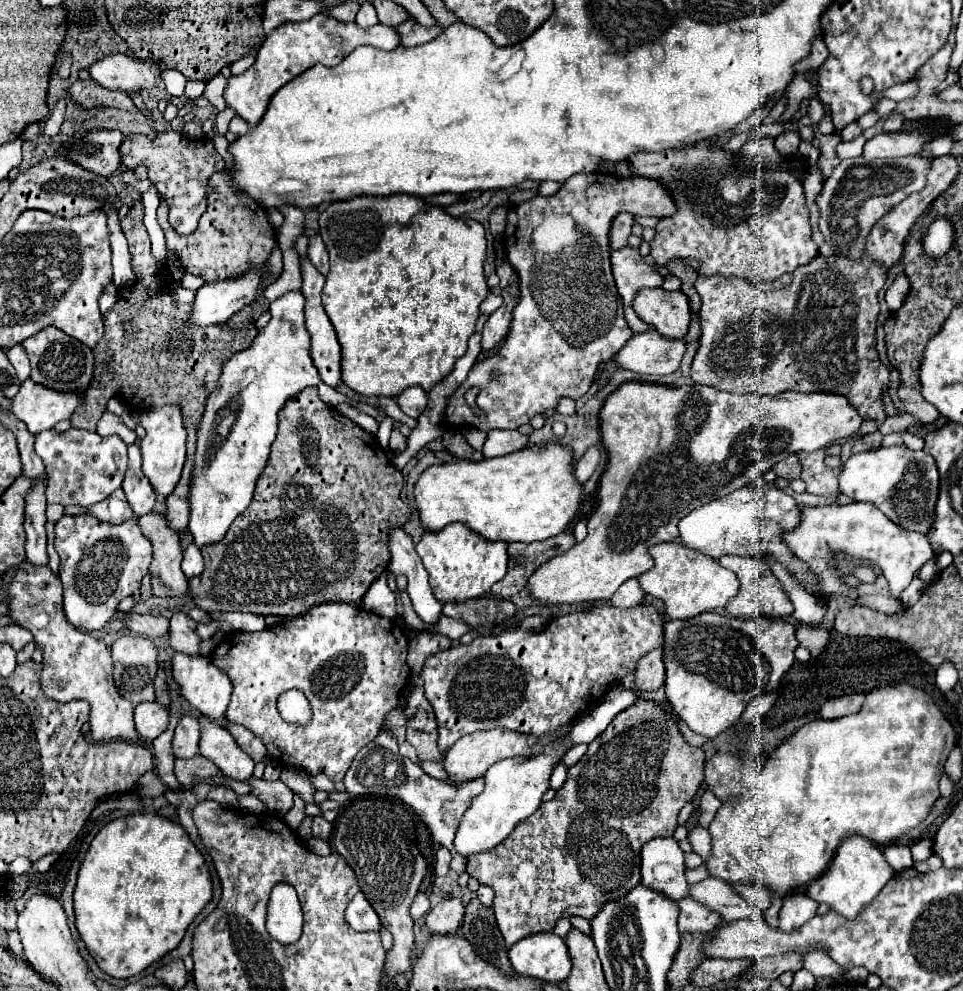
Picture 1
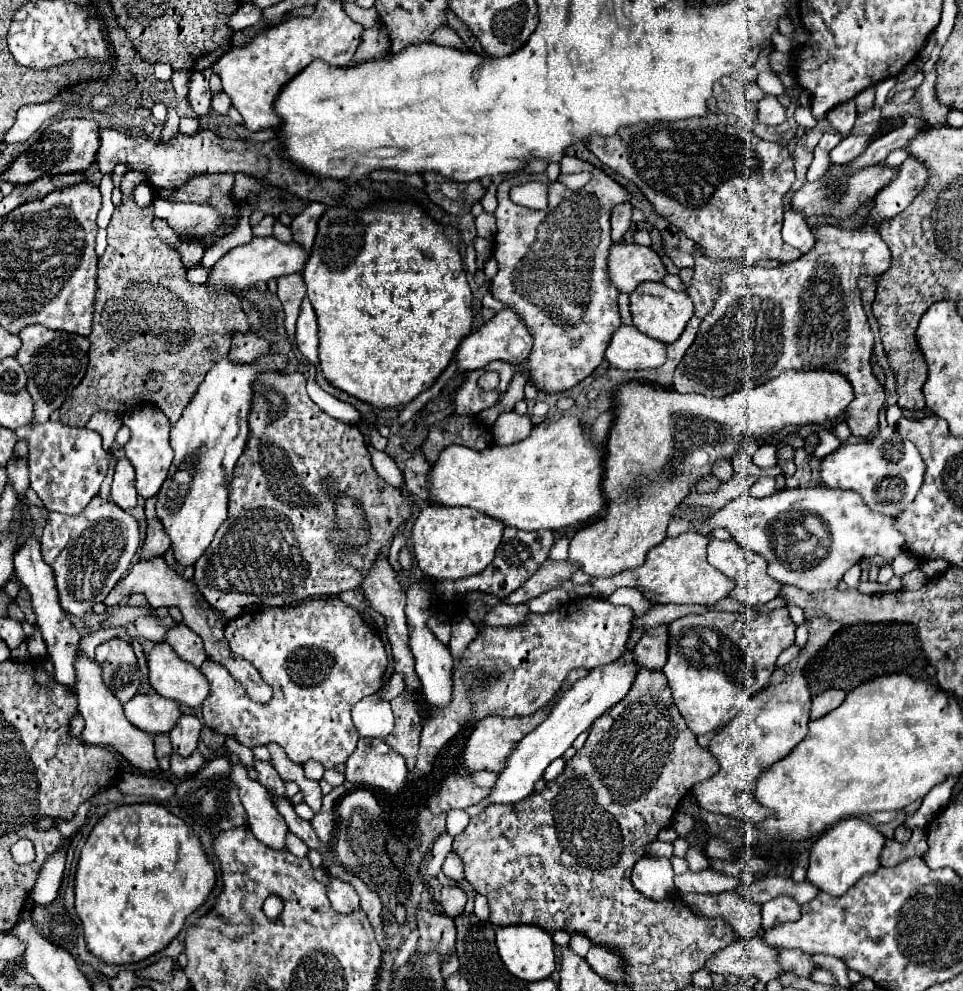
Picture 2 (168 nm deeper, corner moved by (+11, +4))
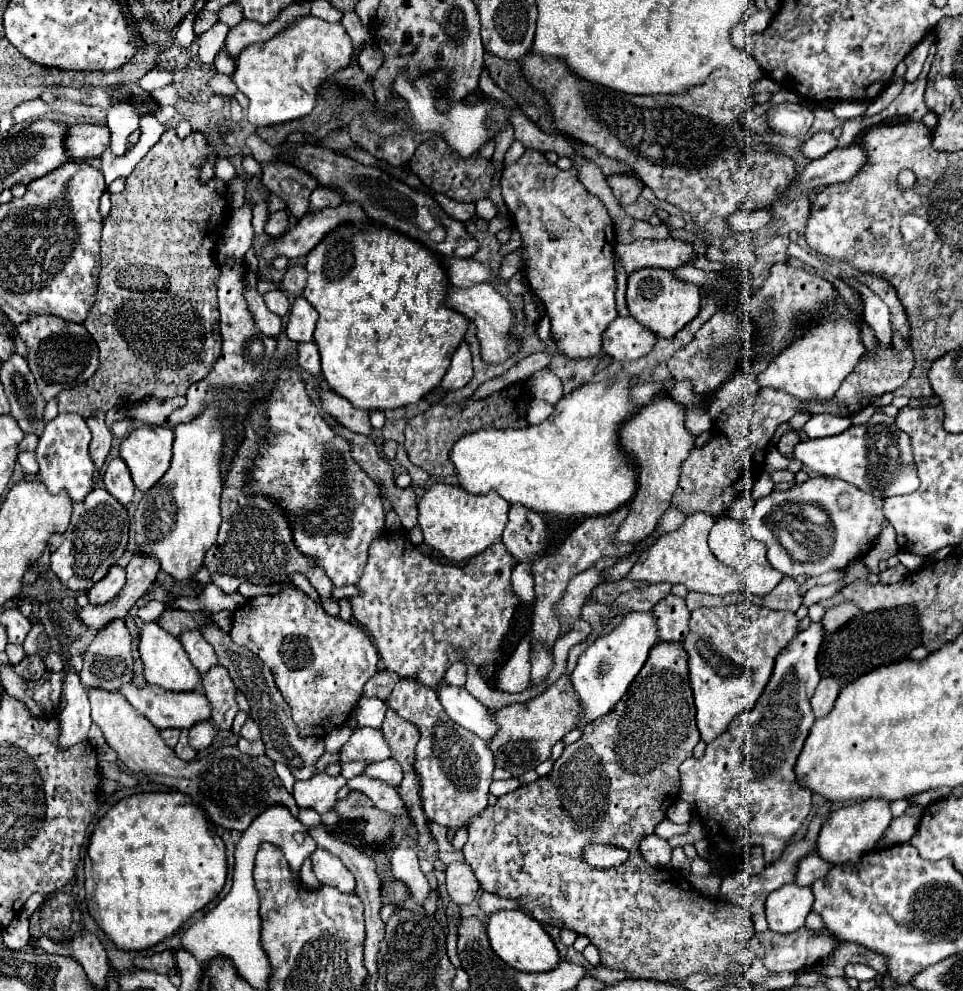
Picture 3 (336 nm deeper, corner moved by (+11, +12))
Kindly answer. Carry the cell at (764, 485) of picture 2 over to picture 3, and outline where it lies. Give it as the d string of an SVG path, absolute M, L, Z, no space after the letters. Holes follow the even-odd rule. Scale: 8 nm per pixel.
M762 474L762 476L756 480L754 488L752 488L752 496L758 500L758 498L762 498L762 496L770 494L770 492L772 492L772 488L774 488L774 482L770 480L770 476Z

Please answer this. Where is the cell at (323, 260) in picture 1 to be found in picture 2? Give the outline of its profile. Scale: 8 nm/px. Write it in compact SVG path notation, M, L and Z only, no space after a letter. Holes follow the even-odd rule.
M312 202L310 206L306 206L290 224L292 238L310 250L316 236L316 224L324 212L326 212L326 206L322 206L320 202Z

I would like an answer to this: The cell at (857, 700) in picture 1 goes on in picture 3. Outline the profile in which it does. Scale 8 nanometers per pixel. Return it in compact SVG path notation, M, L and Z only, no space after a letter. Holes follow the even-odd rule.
M834 678L820 680L820 684L818 684L818 688L816 688L814 696L812 696L812 710L814 710L816 718L826 716L832 710L838 694L840 694L840 686L838 686L838 682Z

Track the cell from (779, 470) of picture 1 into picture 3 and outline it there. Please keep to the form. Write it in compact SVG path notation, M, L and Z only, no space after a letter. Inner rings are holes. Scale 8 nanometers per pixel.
M786 432L786 434L778 440L776 448L778 448L778 452L780 452L782 456L792 458L792 456L794 456L794 446L796 446L798 442L800 442L800 438L798 438L796 432Z

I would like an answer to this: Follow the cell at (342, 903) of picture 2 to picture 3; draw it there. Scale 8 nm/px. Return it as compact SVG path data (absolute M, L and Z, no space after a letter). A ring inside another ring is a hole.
M320 848L314 850L312 854L312 870L316 874L316 878L322 884L334 886L344 894L352 894L354 892L354 876L352 872L330 852L324 852Z

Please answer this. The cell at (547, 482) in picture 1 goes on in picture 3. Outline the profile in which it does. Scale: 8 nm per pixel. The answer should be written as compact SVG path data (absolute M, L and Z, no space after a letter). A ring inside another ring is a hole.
M624 376L624 378L616 378L616 380L610 380L610 382L598 382L598 384L586 384L570 394L566 394L554 408L554 414L550 418L546 418L542 424L536 424L536 426L526 426L526 428L508 428L508 430L480 430L480 432L474 432L474 434L466 434L462 436L450 450L450 460L456 468L456 476L458 476L458 486L464 488L466 492L470 494L488 494L488 492L496 492L500 494L508 504L520 504L532 512L538 512L538 514L560 514L560 516L582 516L582 518L590 518L590 516L604 516L604 514L610 514L614 512L616 508L624 506L626 500L632 498L634 490L636 490L636 472L634 472L634 464L628 460L628 456L622 456L624 452L620 450L620 444L618 444L618 428L620 424L630 418L634 412L636 412L636 406L632 406L628 402L628 392L630 392L632 384L630 384L630 376Z

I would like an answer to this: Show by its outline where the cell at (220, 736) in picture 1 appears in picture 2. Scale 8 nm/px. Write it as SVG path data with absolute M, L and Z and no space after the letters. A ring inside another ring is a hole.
M234 764L230 776L240 790L240 800L248 812L248 828L252 834L262 844L268 844L268 848L286 848L288 826L270 800L268 790L260 782L250 780L242 764Z

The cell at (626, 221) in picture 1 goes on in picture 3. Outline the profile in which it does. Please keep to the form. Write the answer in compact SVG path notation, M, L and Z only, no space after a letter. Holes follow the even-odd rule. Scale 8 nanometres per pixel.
M620 174L610 176L608 186L612 188L612 192L614 192L620 206L632 204L642 192L642 182L634 176L620 176Z

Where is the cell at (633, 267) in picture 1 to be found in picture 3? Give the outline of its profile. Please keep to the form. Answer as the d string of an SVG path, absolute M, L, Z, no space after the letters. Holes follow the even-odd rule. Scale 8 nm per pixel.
M676 238L634 240L630 244L616 244L616 254L626 274L642 268L674 270L678 266L684 266L688 258L692 258L692 246Z

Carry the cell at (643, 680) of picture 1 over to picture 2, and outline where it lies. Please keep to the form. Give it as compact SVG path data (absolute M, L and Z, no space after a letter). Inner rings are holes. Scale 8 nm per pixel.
M668 624L648 628L634 648L636 660L648 670L662 670L668 660Z

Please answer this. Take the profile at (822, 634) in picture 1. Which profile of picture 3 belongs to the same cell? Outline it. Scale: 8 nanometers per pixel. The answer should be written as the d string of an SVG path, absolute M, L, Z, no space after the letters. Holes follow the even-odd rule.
M842 602L830 610L826 610L824 618L822 618L822 628L826 634L836 632L844 622L848 622L850 618L854 618L860 612L860 608L854 602Z

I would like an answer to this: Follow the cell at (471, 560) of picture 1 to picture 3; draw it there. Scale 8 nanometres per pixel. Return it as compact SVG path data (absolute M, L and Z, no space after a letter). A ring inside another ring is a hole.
M438 482L428 488L418 502L418 524L422 528L424 544L446 560L464 562L490 548L502 536L508 520L508 508L510 504L504 504L496 492L490 492L488 496L472 496L460 486Z

